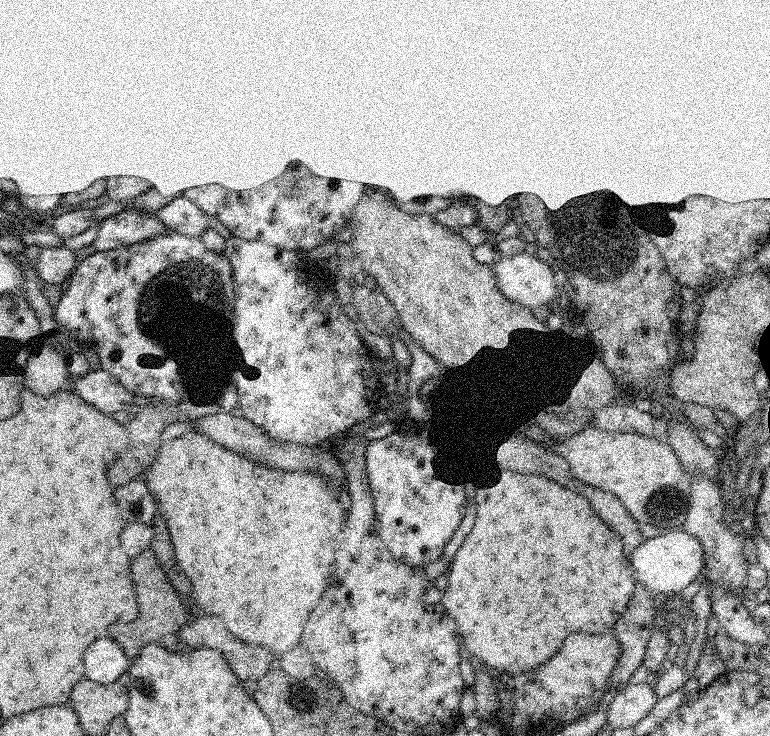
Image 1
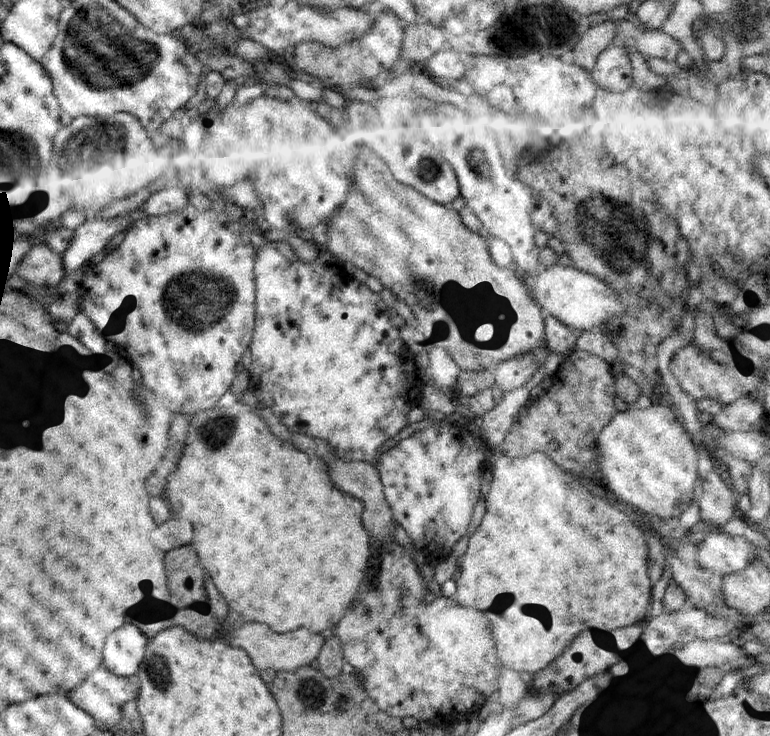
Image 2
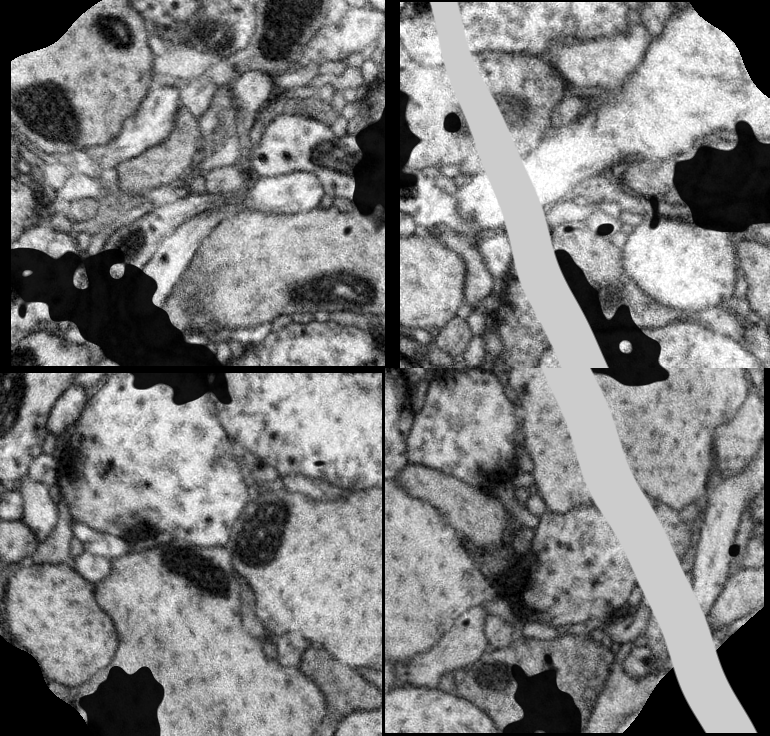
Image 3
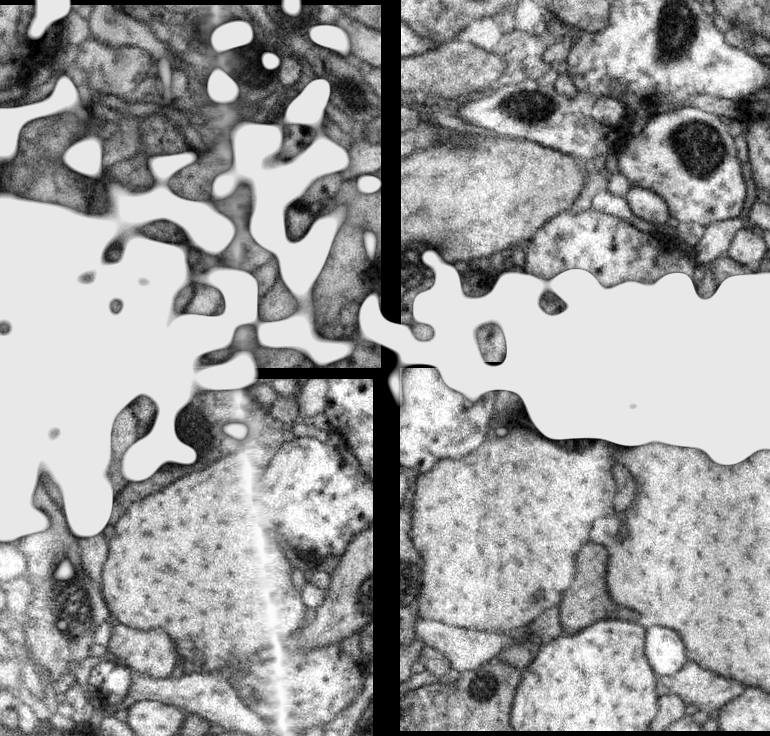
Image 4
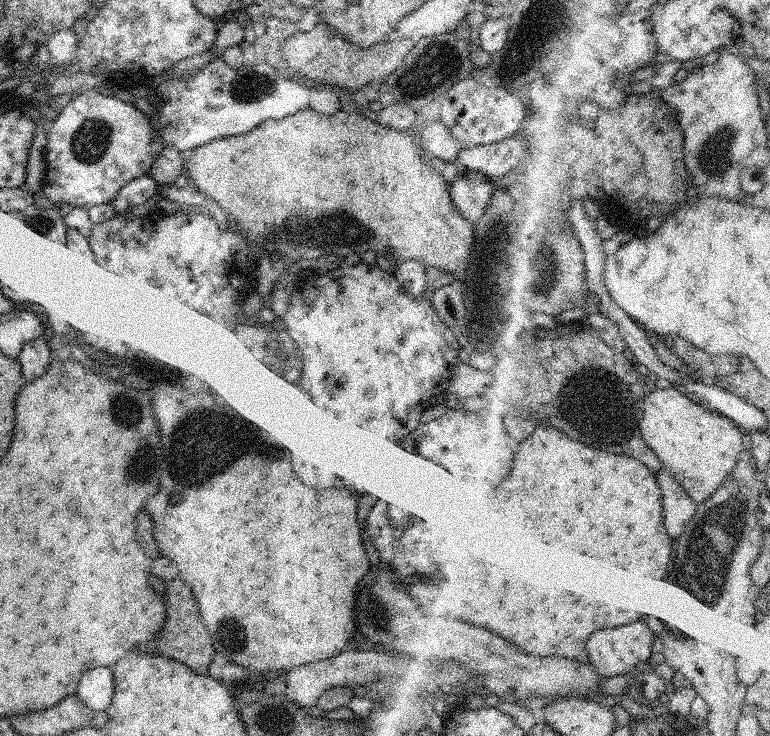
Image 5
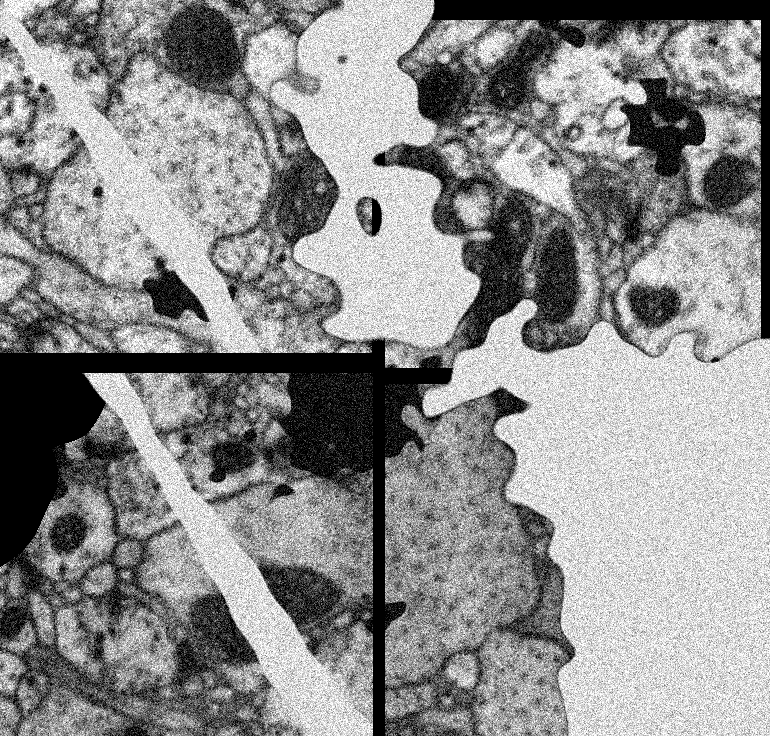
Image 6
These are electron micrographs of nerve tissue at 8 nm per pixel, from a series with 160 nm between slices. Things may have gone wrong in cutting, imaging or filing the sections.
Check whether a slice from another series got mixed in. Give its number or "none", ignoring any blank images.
none

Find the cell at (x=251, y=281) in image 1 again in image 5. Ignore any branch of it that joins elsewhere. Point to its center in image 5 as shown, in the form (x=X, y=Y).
(x=374, y=360)

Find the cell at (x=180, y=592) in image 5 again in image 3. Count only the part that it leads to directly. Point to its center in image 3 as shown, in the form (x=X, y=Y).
(x=345, y=689)

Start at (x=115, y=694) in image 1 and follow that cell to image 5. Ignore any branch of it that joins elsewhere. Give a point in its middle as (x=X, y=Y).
(x=70, y=715)

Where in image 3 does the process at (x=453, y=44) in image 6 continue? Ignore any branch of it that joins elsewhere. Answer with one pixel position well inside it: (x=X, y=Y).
(x=147, y=129)

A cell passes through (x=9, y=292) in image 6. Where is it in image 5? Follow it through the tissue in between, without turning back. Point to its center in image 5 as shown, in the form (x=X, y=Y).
(x=351, y=669)

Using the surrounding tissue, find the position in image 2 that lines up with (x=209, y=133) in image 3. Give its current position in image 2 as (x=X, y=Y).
(x=396, y=75)

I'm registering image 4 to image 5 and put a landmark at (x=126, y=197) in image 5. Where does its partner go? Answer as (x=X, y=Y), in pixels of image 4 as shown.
(x=667, y=209)

